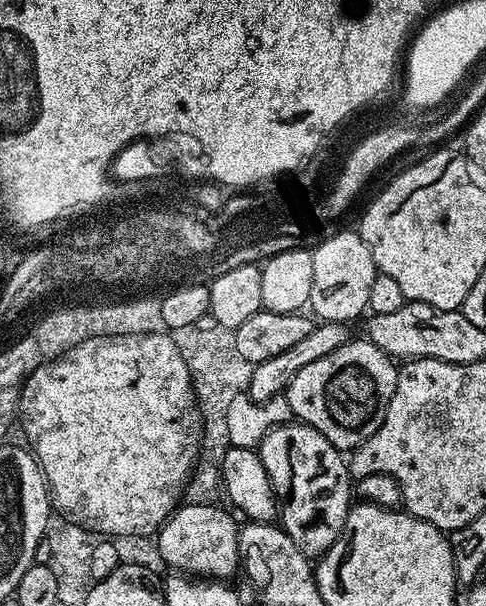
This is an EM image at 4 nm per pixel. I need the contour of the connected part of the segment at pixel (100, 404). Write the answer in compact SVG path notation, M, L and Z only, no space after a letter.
M167 332L90 338L78 343L55 360L43 363L24 380L24 385L20 388L18 421L19 424L21 421L22 424L28 425L28 437L36 444L34 456L40 462L44 480L48 483L50 501L55 512L57 509L62 515L61 518L79 525L93 535L103 535L108 539L155 534L181 504L197 461L197 453L201 450L201 415L193 389L193 378L187 363L179 354L178 347L174 345L174 339Z

